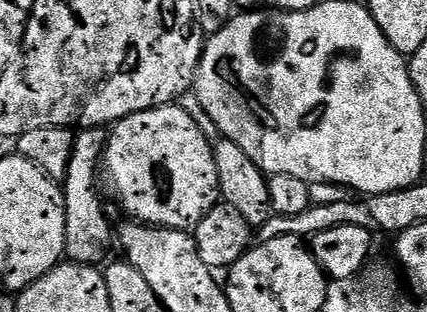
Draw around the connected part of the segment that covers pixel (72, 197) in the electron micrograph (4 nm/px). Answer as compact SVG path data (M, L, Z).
M106 128L79 129L75 133L73 155L69 155L69 171L61 183L65 199L65 247L66 260L77 265L98 266L99 261L106 262L107 248L113 245L113 225L103 210L103 201L99 198L99 181L95 171L99 171L103 159L103 150L107 148L109 133Z

